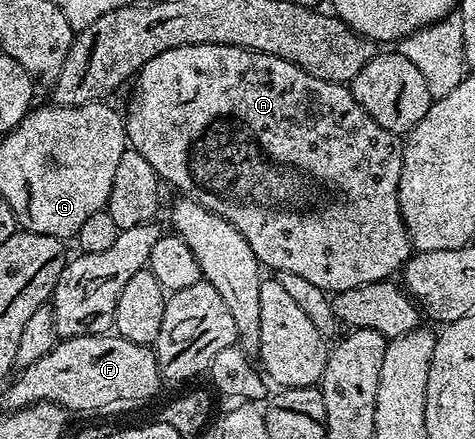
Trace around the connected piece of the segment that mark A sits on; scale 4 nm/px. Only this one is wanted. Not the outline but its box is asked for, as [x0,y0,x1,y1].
[126,43,414,293]

